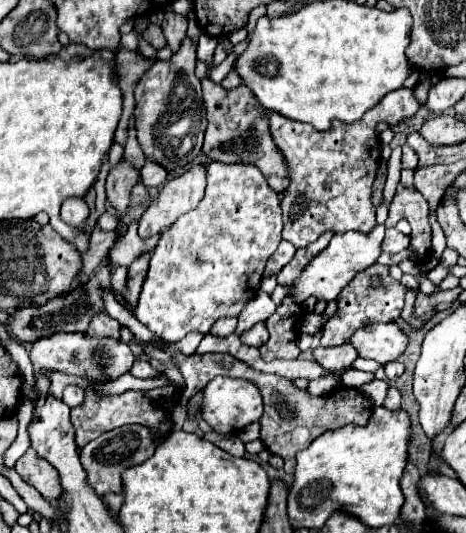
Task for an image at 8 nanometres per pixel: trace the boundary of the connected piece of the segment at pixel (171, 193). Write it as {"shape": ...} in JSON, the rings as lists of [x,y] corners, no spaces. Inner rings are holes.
{"shape":[[[194,165],[184,175],[168,181],[140,217],[140,237],[168,229],[180,215],[194,209],[206,189],[206,165]]]}

